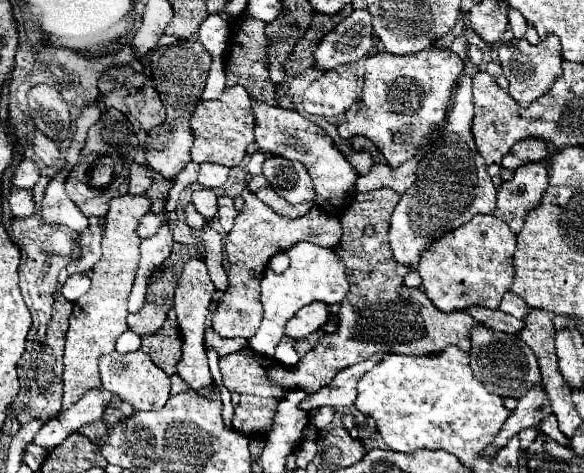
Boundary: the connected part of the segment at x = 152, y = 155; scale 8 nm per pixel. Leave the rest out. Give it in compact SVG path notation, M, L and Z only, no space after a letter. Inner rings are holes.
M197 38L177 40L175 44L163 46L151 54L151 72L155 88L167 110L167 122L163 126L149 130L145 142L145 158L147 158L147 168L159 172L167 180L173 180L179 174L179 170L191 160L189 150L193 144L193 134L189 128L189 118L197 102L201 100L209 66L211 66L211 54Z

